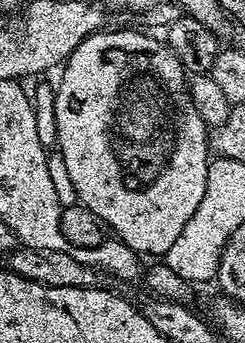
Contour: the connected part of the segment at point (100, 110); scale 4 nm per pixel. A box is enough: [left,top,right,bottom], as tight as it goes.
[53,29,211,259]

